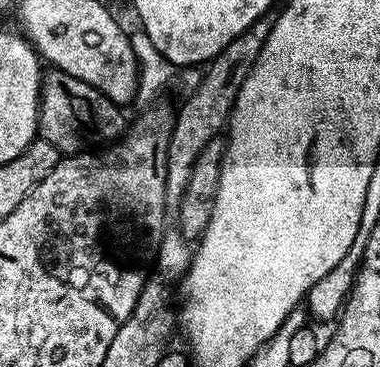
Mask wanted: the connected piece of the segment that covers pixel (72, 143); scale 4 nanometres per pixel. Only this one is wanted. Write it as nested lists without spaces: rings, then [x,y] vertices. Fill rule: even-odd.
[[[48,69],[40,81],[39,138],[50,141],[61,156],[79,155],[89,149],[111,144],[126,130],[126,119],[117,104],[112,103],[94,85],[70,77],[70,73]]]

